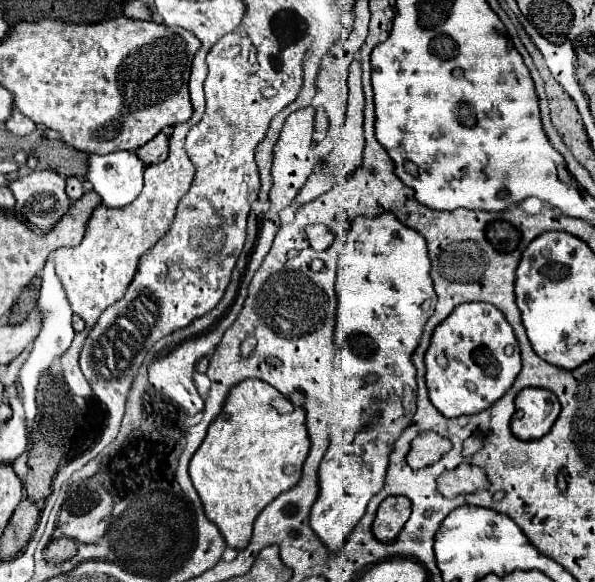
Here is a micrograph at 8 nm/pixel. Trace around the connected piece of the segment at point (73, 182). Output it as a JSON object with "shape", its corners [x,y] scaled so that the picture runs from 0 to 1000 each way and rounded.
{"shape":[[[116,304],[113,308],[113,335],[119,345],[129,345],[139,335],[139,318],[129,304]]]}

